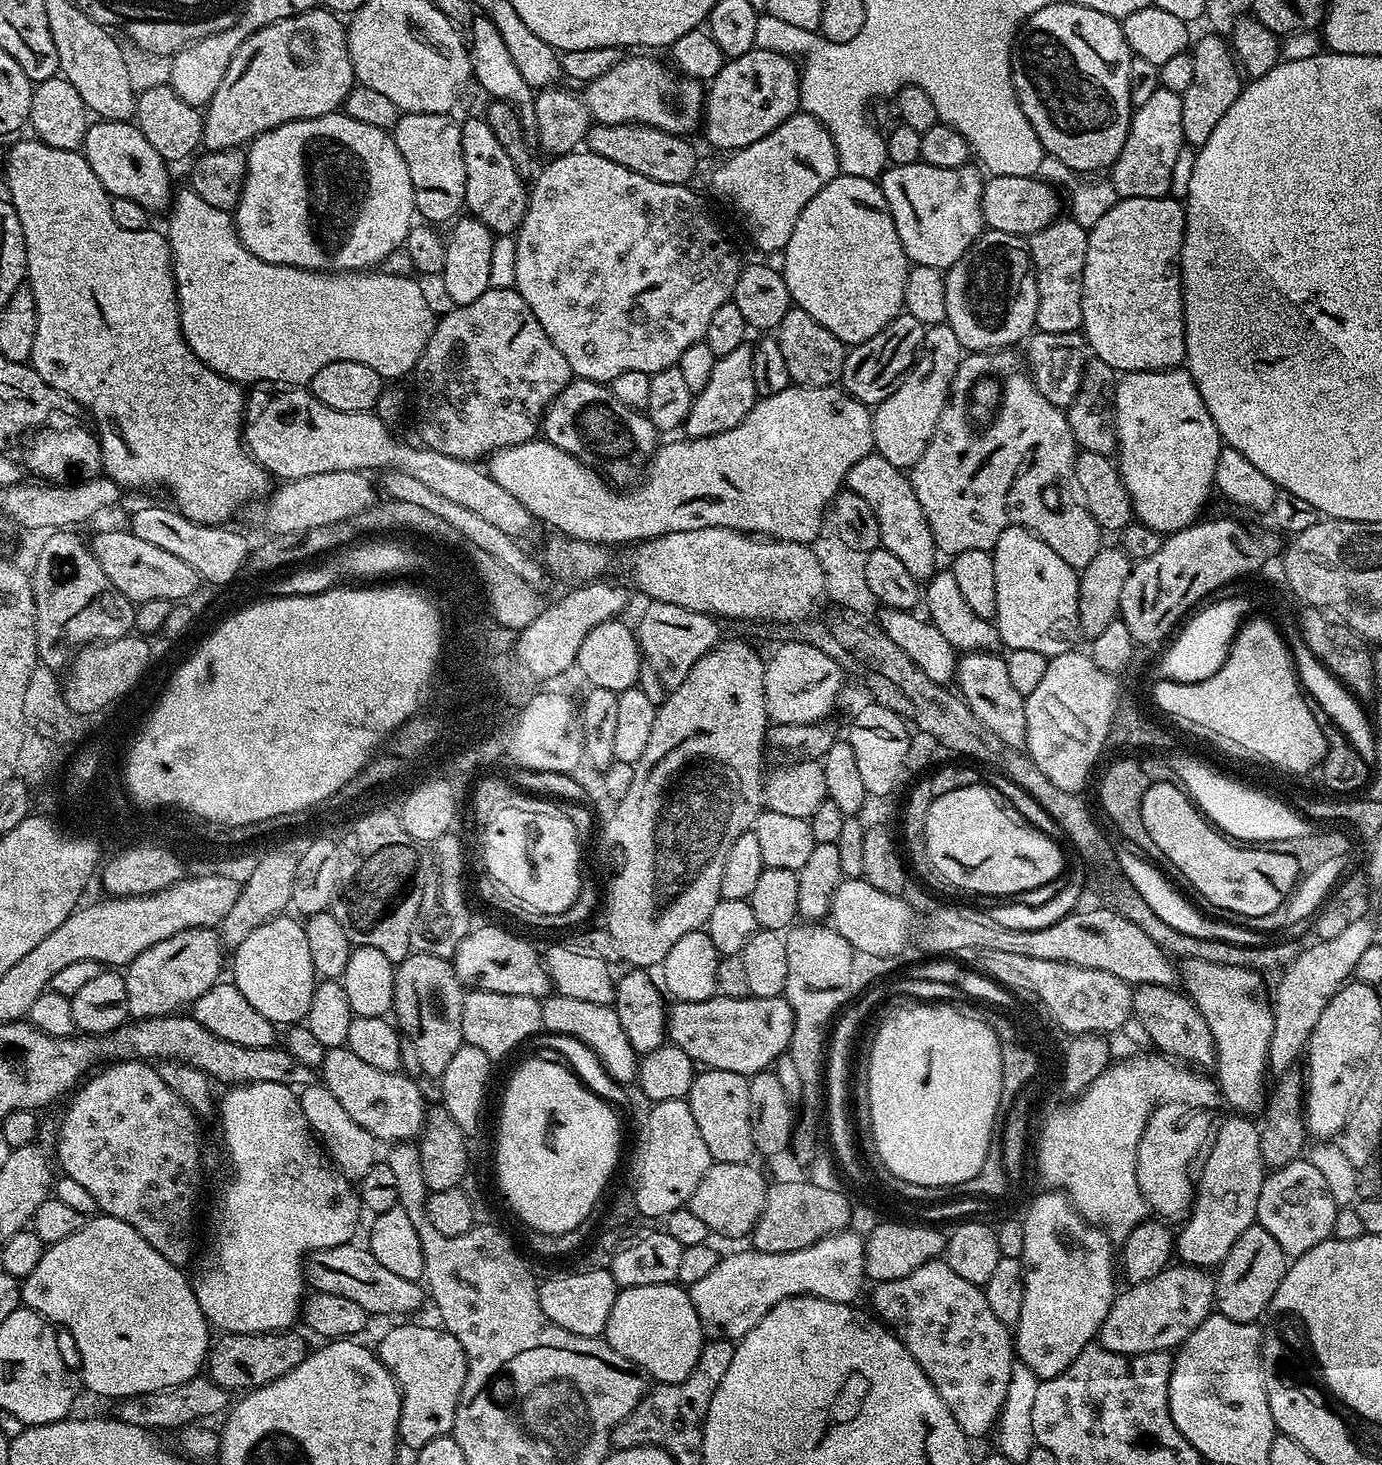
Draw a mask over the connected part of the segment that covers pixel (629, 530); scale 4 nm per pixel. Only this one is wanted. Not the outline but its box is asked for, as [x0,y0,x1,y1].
[486,386,873,546]

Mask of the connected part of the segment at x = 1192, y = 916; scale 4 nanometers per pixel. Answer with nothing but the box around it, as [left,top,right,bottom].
[1116,848,1270,946]

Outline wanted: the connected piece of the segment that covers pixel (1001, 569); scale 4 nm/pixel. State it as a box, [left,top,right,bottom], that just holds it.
[991,528,1081,657]

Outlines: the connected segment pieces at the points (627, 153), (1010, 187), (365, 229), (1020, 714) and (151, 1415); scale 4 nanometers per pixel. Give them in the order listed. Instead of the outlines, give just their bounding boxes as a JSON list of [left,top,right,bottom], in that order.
[[586,123,696,184],[982,176,1062,238],[234,110,417,272],[955,652,1026,749],[115,1374,230,1430]]

